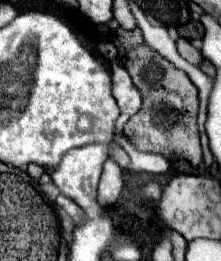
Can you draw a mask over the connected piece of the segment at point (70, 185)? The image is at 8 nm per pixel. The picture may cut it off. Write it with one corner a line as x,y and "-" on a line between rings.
89,144
83,148
73,148
63,156
61,164
51,172
51,178
59,194
75,200
85,214
93,206
97,196
97,184
107,158
105,144

